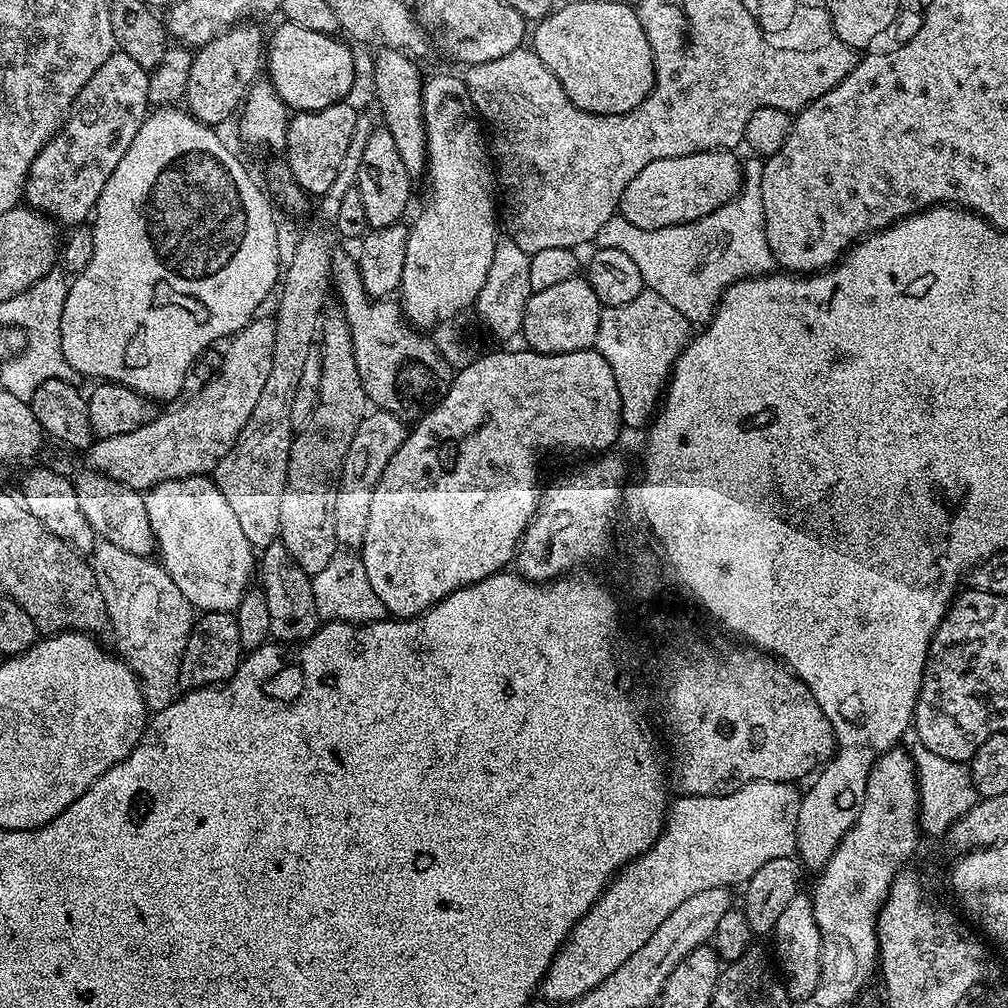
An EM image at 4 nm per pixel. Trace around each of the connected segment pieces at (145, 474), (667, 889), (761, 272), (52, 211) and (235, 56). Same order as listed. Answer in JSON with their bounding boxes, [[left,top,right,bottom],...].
[[88,318,276,492],[538,780,801,1006],[594,159,777,326],[23,50,150,226],[186,22,266,126]]

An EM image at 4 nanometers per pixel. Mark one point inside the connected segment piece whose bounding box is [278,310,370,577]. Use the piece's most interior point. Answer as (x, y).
(307, 525)

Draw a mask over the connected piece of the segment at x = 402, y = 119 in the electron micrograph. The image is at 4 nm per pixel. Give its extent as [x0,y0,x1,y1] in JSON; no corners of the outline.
[376,46,428,173]

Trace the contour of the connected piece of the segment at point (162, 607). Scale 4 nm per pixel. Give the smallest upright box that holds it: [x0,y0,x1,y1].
[90,539,194,713]

